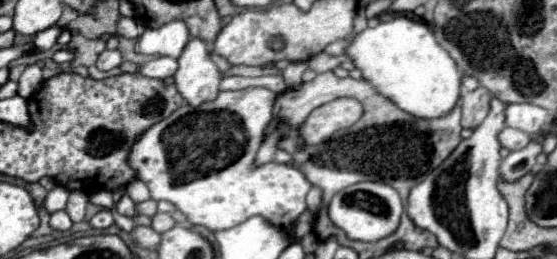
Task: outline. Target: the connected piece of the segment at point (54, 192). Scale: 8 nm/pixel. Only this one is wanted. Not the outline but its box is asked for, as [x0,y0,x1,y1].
[43,185,69,213]

